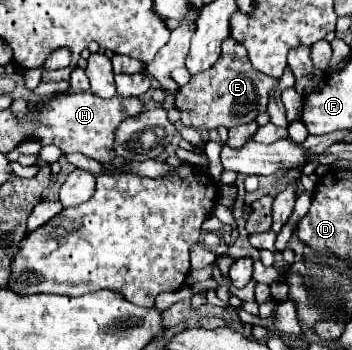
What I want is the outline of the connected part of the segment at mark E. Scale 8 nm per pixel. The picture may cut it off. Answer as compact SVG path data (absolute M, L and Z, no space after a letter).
M226 40L218 62L210 70L194 74L190 82L182 86L180 96L176 96L176 106L182 110L182 122L186 126L198 130L214 130L220 126L234 128L240 124L250 124L258 114L266 112L270 92L276 88L278 78L264 76L250 64L248 52L242 44L236 40Z

